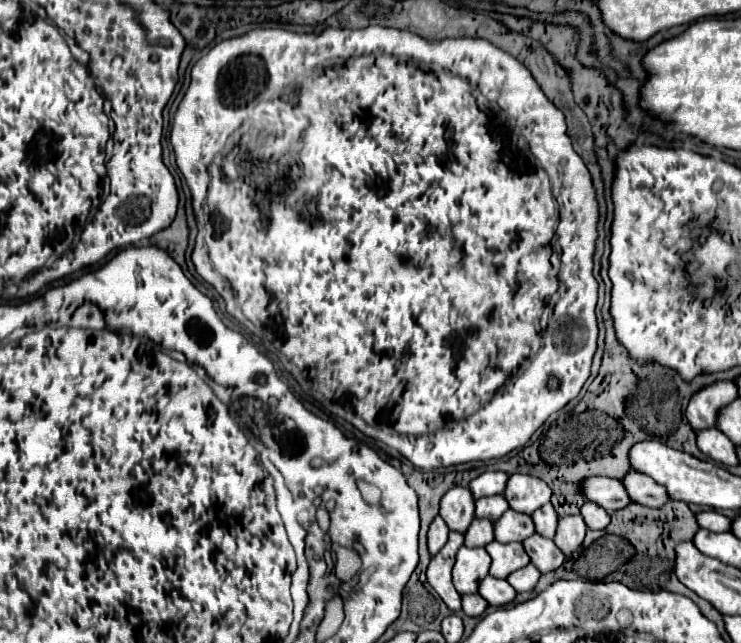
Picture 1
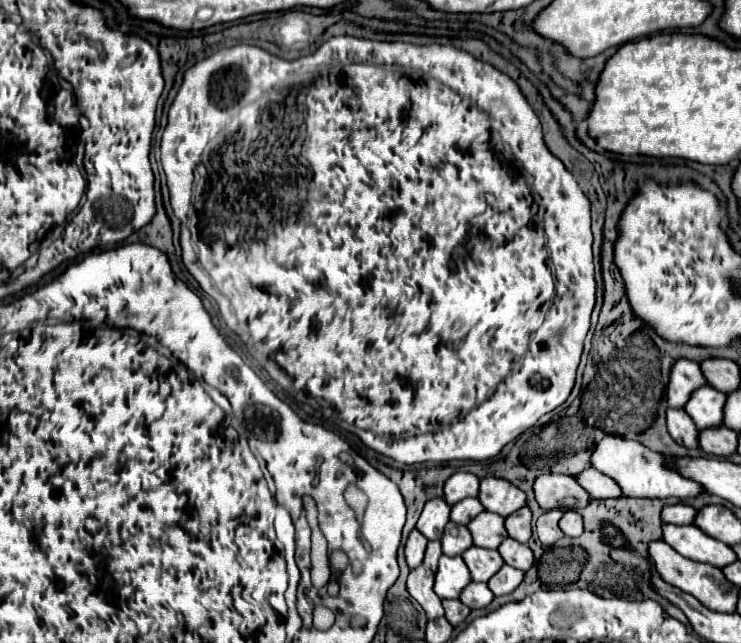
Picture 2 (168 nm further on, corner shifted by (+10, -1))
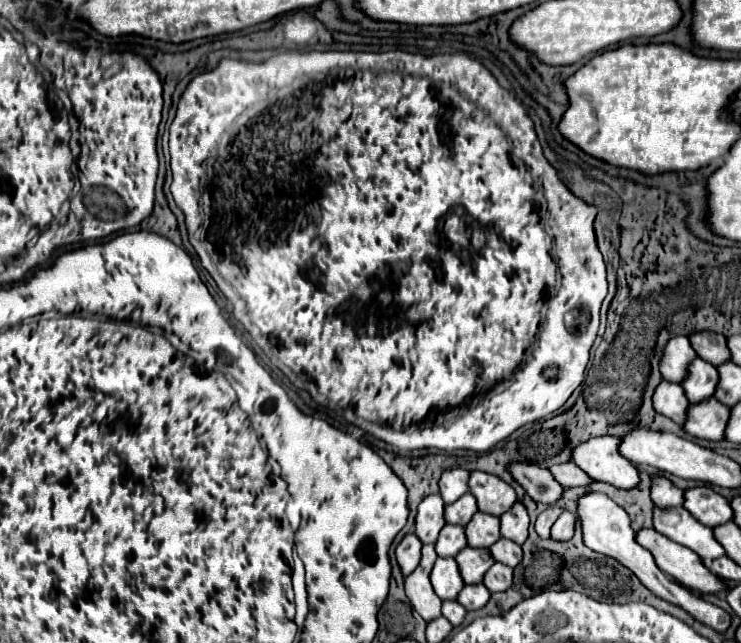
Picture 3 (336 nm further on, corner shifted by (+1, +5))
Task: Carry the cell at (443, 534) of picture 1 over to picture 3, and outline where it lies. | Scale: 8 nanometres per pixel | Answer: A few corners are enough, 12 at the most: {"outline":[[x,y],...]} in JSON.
{"outline":[[407,533],[395,547],[401,575],[407,577],[421,559],[421,541]]}

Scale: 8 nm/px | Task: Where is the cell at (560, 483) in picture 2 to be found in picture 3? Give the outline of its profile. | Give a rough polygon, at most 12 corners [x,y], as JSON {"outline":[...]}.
{"outline":[[509,463],[507,473],[533,501],[553,503],[565,491],[543,467]]}

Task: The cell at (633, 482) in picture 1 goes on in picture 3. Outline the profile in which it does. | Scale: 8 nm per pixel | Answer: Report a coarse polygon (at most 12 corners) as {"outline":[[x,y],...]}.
{"outline":[[571,461],[549,465],[553,479],[563,487],[591,483]]}

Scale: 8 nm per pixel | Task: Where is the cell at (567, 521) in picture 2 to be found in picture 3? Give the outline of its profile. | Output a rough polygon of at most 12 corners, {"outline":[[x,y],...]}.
{"outline":[[563,511],[551,527],[551,539],[569,541],[575,521],[571,511]]}

